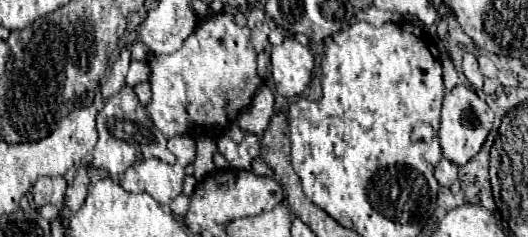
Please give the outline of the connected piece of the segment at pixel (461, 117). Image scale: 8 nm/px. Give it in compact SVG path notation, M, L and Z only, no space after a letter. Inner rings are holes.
M456 85L450 93L444 95L444 103L442 103L442 125L438 131L442 155L454 161L456 165L466 165L486 141L488 131L492 129L492 121L494 121L494 113L476 95L476 91L468 85Z

